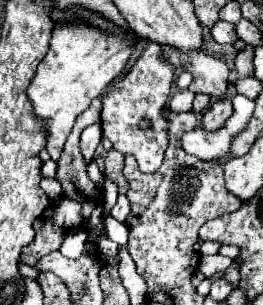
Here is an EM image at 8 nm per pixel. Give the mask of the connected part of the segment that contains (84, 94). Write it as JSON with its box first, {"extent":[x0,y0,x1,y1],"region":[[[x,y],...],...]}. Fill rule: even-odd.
{"extent":[27,20,137,160],"region":[[[81,20],[57,24],[49,42],[49,52],[41,60],[27,90],[29,100],[33,100],[35,114],[51,116],[47,138],[47,152],[51,154],[51,160],[59,160],[77,116],[91,104],[93,98],[101,98],[105,88],[121,76],[131,54],[135,52],[135,42],[137,40],[131,36],[121,36],[115,32],[111,34]]]}

